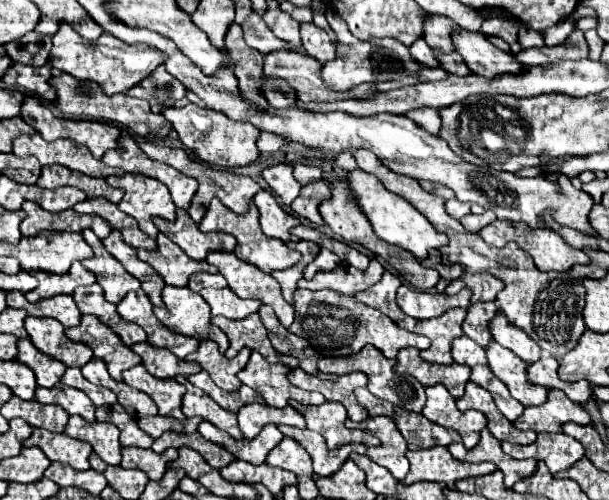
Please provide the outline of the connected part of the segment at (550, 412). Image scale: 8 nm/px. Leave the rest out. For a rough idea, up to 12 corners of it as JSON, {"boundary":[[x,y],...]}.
{"boundary":[[549,390],[545,404],[525,408],[519,430],[561,432],[565,422],[591,424],[577,402]]}

